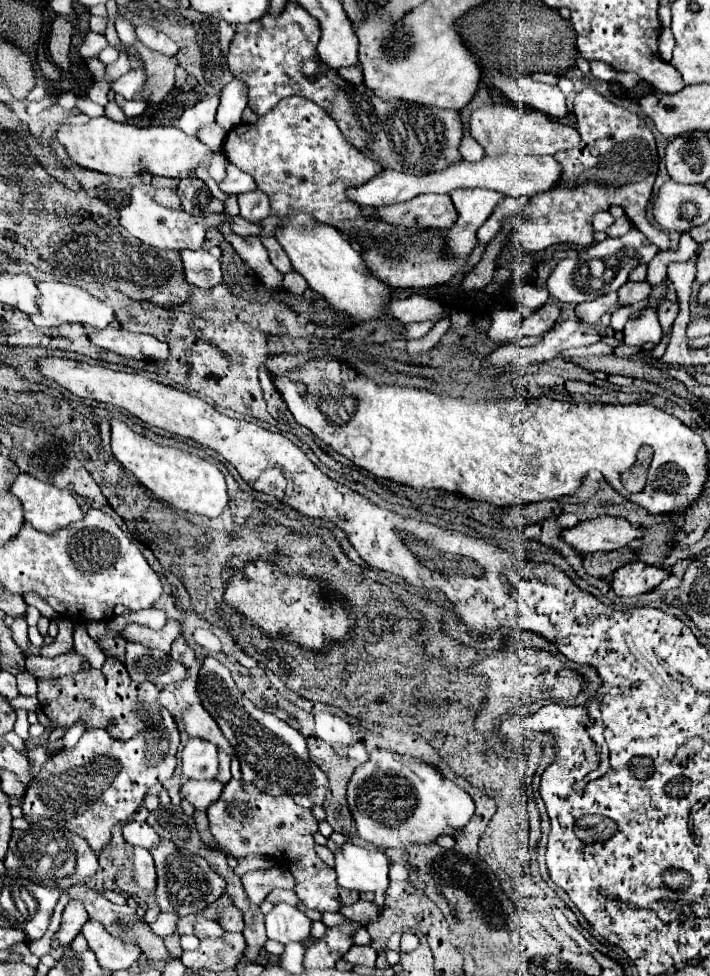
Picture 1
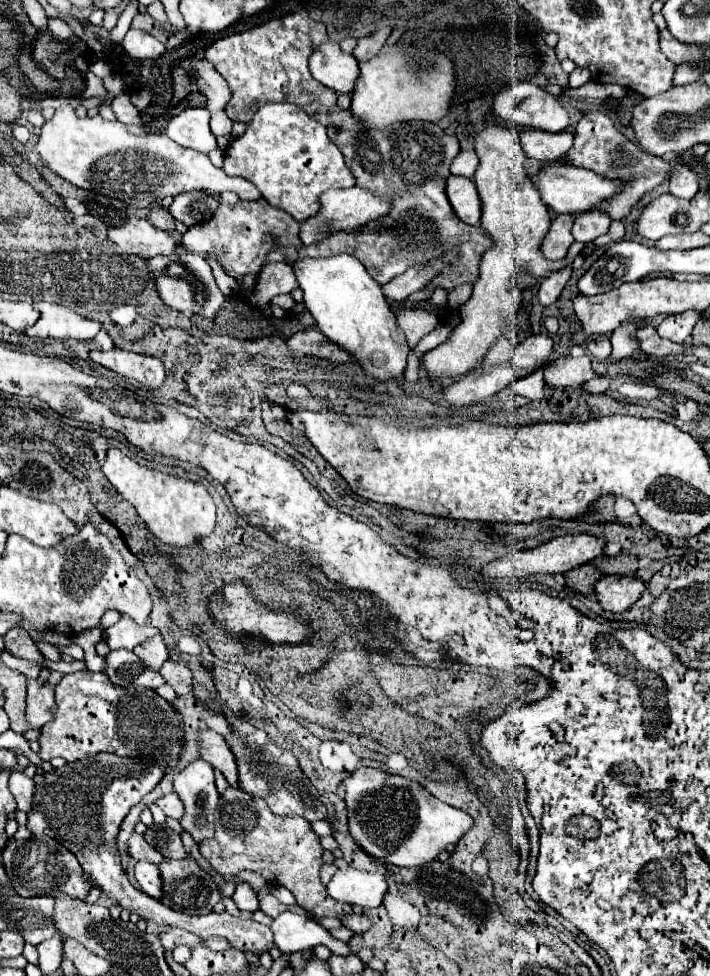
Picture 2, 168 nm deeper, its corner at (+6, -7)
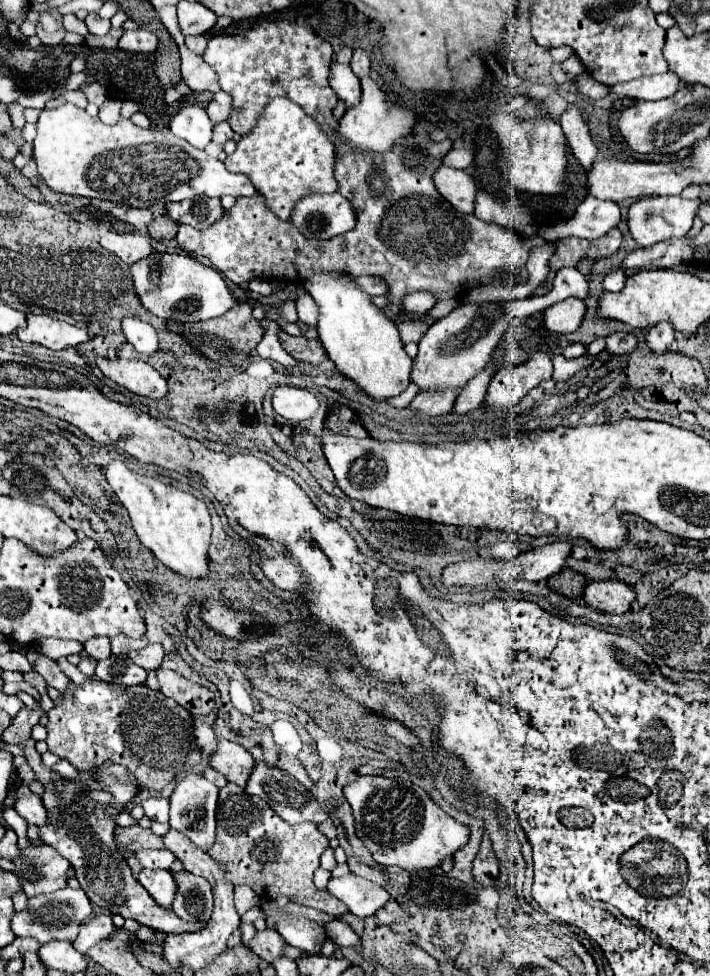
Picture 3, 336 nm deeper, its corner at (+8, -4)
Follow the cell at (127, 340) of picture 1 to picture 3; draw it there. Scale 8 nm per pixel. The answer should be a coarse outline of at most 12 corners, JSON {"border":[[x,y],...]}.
{"border":[[96,358],[108,380],[164,400],[166,380],[142,360]]}

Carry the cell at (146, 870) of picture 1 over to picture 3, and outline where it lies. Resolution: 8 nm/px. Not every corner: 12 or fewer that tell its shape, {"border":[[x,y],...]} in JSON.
{"border":[[142,870],[138,880],[172,910],[178,888],[170,870]]}

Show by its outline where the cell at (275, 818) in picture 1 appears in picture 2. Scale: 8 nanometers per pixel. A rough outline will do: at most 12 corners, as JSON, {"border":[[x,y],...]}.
{"border":[[228,787],[199,850],[219,874],[256,871],[314,917],[348,903],[318,877],[304,817]]}

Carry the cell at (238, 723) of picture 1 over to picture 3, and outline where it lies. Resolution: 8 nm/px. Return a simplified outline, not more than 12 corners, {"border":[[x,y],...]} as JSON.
{"border":[[256,764],[246,792],[288,824],[328,818],[312,794],[278,768]]}

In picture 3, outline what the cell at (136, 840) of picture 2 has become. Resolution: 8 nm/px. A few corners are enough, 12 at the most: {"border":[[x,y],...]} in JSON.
{"border":[[140,850],[144,868],[170,870],[176,856],[170,850]]}

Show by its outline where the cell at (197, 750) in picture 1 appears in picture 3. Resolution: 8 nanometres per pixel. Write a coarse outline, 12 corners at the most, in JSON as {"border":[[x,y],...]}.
{"border":[[200,774],[180,778],[170,826],[208,852],[218,788]]}

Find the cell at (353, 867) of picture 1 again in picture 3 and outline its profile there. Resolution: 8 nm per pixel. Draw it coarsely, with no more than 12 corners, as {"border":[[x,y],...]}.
{"border":[[354,874],[330,878],[328,892],[360,918],[386,906],[382,886]]}

